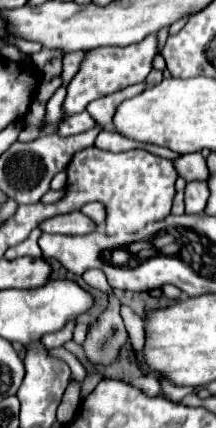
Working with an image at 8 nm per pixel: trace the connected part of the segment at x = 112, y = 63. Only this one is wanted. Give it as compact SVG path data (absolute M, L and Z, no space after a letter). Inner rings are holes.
M147 36L147 40L141 40L139 44L125 46L125 48L115 48L115 46L103 46L103 48L93 48L87 50L79 72L73 76L73 80L67 86L67 100L65 100L65 116L83 112L85 106L91 100L97 100L101 96L113 94L117 90L123 90L131 84L145 82L147 74L153 70L153 58L159 54L159 42L157 36Z

